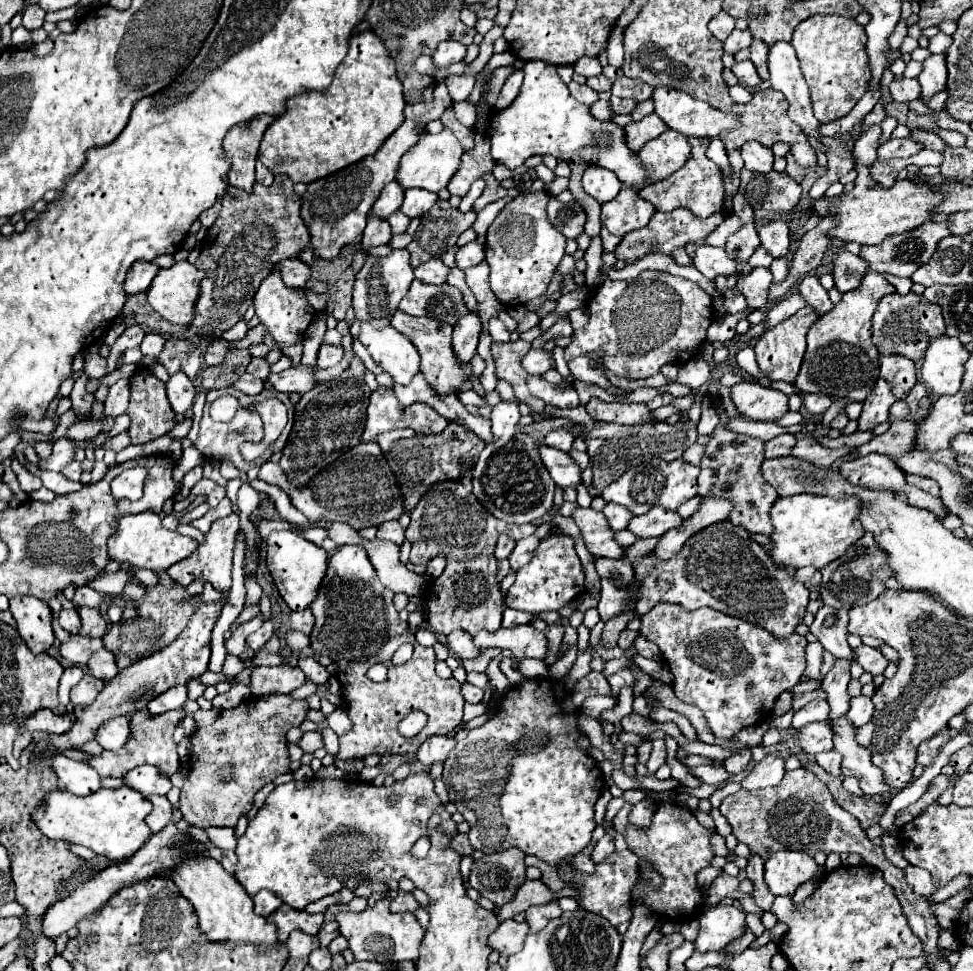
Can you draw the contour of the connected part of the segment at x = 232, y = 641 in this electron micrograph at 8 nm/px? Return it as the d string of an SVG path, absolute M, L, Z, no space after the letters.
M259 613L257 617L253 617L251 621L247 621L247 623L241 623L235 631L233 631L233 635L225 641L225 647L227 647L227 653L231 653L231 655L241 655L243 653L243 649L245 649L245 637L249 635L249 633L253 633L253 631L257 631L261 625L263 625L263 613Z

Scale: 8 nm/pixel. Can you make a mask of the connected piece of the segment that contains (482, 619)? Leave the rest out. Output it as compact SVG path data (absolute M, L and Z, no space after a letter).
M477 555L465 561L447 561L447 567L441 577L429 583L427 605L427 625L437 635L447 635L455 629L469 631L471 635L487 629L497 631L501 627L503 615L503 593L497 579L499 563L495 555Z

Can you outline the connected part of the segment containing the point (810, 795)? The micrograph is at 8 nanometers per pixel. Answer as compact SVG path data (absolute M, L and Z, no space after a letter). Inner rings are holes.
M799 767L795 771L787 771L785 777L781 779L781 783L775 787L765 787L765 789L757 789L757 791L741 789L739 793L725 797L719 811L727 817L729 825L733 827L733 835L739 841L747 843L747 847L753 853L761 855L763 859L767 859L771 853L775 853L779 849L807 851L807 853L837 851L837 853L861 855L869 865L881 869L885 873L885 881L891 887L895 887L895 893L901 901L903 913L907 915L913 933L923 941L923 951L927 955L939 953L939 947L937 947L939 925L929 909L931 903L927 903L925 897L917 897L913 893L913 889L905 883L903 871L893 867L885 859L883 849L873 845L867 839L865 831L859 827L859 821L833 801L827 785L823 781L819 781L819 777L815 773L811 773L809 769Z

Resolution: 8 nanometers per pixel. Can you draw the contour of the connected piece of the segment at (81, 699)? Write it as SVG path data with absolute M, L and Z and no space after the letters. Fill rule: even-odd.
M87 673L81 679L81 683L71 689L71 703L79 705L79 707L87 707L95 701L95 697L101 693L101 689L103 689L103 681L95 679L93 675Z

